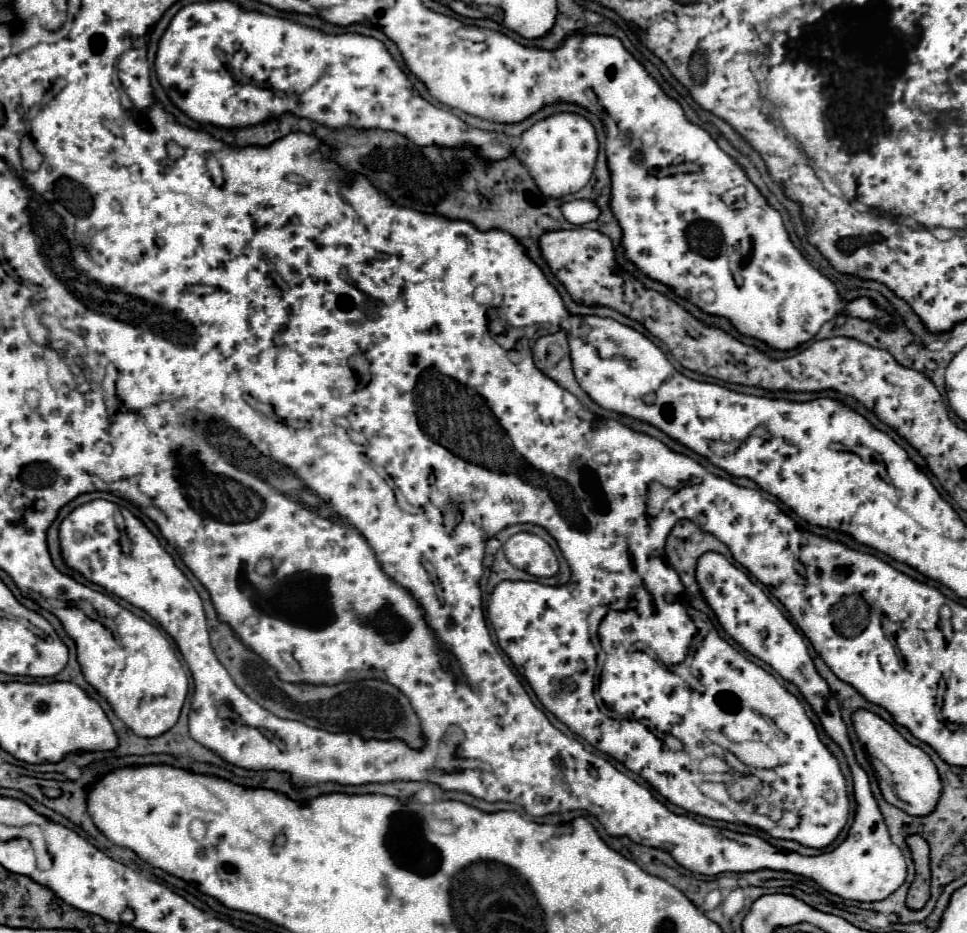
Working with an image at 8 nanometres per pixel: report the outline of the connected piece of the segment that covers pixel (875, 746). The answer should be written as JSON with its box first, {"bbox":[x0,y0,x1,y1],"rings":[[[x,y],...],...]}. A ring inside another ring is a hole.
{"bbox":[853,711,943,817],"rings":[[[855,711],[853,715],[853,725],[859,735],[859,741],[867,747],[869,755],[879,759],[885,767],[891,771],[891,783],[881,785],[881,793],[887,799],[887,803],[903,809],[909,815],[915,817],[925,817],[935,811],[939,797],[943,793],[943,781],[939,777],[939,771],[931,757],[921,749],[911,745],[891,723],[883,721],[879,715],[871,711]]]}

